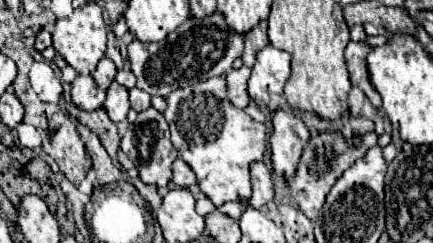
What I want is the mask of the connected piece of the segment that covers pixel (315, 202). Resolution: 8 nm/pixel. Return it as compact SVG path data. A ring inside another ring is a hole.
M323 132L319 136L313 136L309 140L309 144L305 146L305 152L299 160L299 168L297 168L297 174L295 178L291 180L289 188L291 188L291 196L295 200L295 204L301 208L301 212L315 222L321 206L325 204L325 196L327 192L331 190L331 186L337 182L337 178L355 162L359 160L371 146L375 146L379 140L379 136L375 132L371 134L365 134L363 136L363 144L361 148L349 148L343 134L341 132Z

